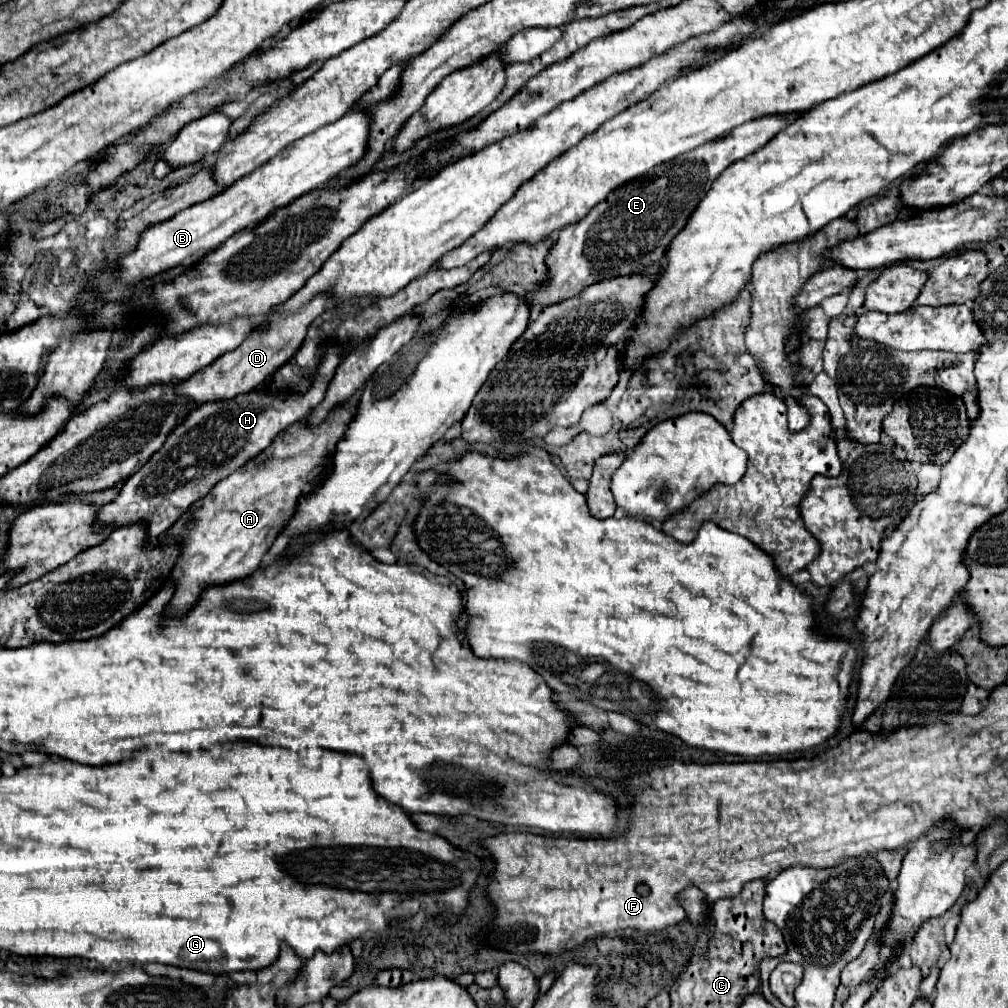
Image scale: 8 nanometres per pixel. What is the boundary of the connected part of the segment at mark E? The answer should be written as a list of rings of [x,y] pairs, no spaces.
[[[764,116],[734,128],[730,136],[702,144],[686,154],[682,162],[662,164],[652,172],[616,188],[602,204],[596,204],[586,218],[570,228],[562,228],[558,242],[550,250],[546,262],[550,266],[550,284],[542,286],[530,302],[548,306],[566,298],[578,296],[586,286],[602,282],[612,276],[626,276],[658,264],[672,238],[682,232],[690,214],[710,190],[712,182],[734,162],[754,154],[766,146],[782,128],[792,124],[796,116],[784,122],[780,116]]]

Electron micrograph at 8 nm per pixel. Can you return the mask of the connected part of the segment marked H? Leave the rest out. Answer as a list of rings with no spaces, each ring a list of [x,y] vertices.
[[[326,348],[322,368],[318,368],[318,376],[314,384],[310,384],[306,396],[274,400],[274,396],[266,396],[266,392],[258,392],[256,388],[254,392],[234,396],[234,400],[218,400],[218,404],[202,404],[202,408],[192,410],[190,416],[170,432],[164,446],[126,480],[118,498],[100,508],[98,524],[124,526],[146,522],[148,538],[164,534],[196,500],[206,496],[214,484],[256,458],[290,424],[304,420],[324,400],[326,388],[340,362],[342,352],[338,352],[338,348]]]

